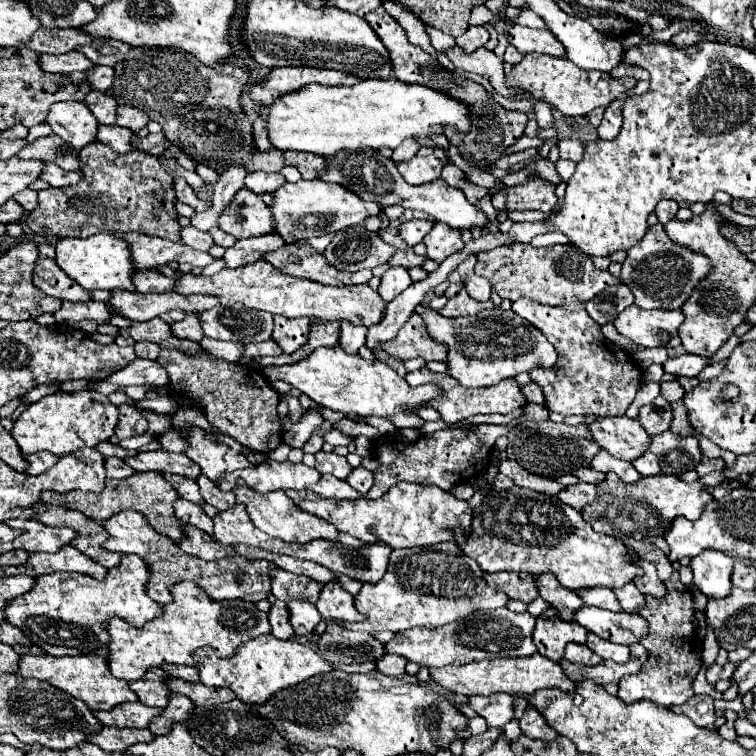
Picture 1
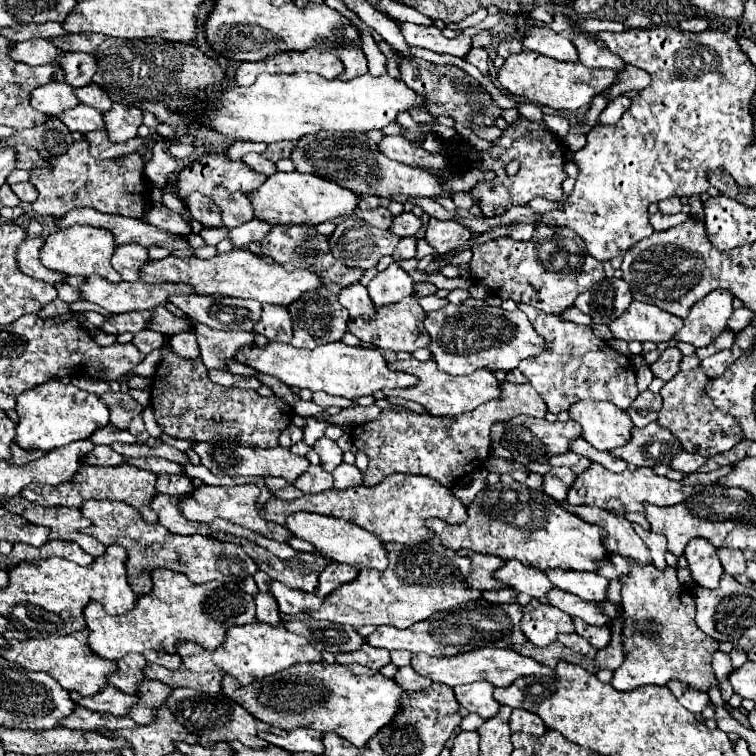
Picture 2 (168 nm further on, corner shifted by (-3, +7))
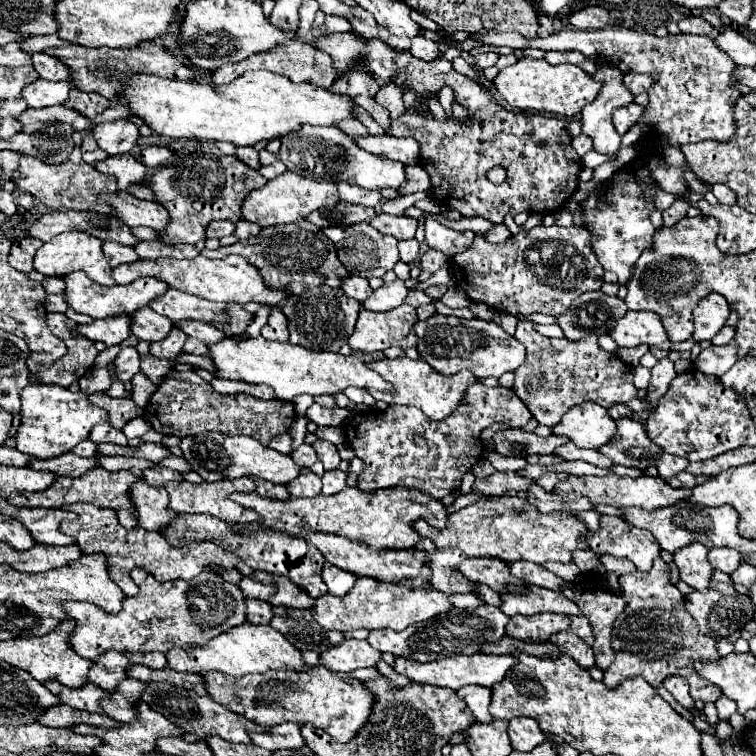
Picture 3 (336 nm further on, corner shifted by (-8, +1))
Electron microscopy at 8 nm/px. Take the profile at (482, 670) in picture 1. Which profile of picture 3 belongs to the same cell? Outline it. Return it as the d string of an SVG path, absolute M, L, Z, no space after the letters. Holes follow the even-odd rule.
M473 654L473 656L453 656L453 658L441 658L435 662L415 662L415 660L407 660L407 658L397 658L395 660L395 670L415 682L421 684L433 684L433 686L447 686L453 690L459 690L461 686L467 684L477 684L477 686L487 686L491 688L493 684L499 684L507 672L511 670L511 666L515 666L515 662L519 662L515 656L493 656L493 654Z

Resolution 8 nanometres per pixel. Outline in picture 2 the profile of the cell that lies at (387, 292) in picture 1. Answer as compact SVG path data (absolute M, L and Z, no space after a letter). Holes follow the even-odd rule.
M396 262L390 264L390 268L386 268L384 272L378 272L378 276L368 284L370 300L376 306L394 304L394 302L410 296L412 288L414 288L412 278Z

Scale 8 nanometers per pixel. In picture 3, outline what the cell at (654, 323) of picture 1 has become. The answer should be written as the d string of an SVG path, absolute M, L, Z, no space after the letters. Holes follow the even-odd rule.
M629 310L617 326L609 332L609 336L625 348L633 348L639 344L649 344L649 346L661 346L665 344L667 330L655 312L641 312L641 310Z

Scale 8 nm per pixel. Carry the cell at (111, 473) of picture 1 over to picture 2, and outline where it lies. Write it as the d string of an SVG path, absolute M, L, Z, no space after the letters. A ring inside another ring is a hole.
M94 446L80 460L92 466L118 466L124 462L124 458L118 452L114 452L110 446Z

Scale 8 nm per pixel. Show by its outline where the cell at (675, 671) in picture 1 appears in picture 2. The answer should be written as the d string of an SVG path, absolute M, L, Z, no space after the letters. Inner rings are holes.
M626 558L630 572L620 578L622 582L622 644L624 644L624 662L614 670L610 684L616 690L634 690L644 684L664 686L668 680L682 680L700 692L708 692L718 686L718 680L712 672L712 654L718 650L718 640L706 636L698 630L694 622L696 604L686 586L676 578L676 568L666 566L658 570L654 566L640 566L636 560Z

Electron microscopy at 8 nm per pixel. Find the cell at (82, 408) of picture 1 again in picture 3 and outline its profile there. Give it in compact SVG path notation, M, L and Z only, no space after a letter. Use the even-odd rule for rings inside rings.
M29 384L27 388L21 390L21 426L15 434L15 448L19 452L31 454L33 458L55 458L59 454L69 452L73 446L77 446L79 442L87 440L91 434L91 428L97 424L107 422L107 412L99 406L95 406L93 402L89 402L89 398L85 394L73 394L69 388L63 386L55 386L55 384Z

